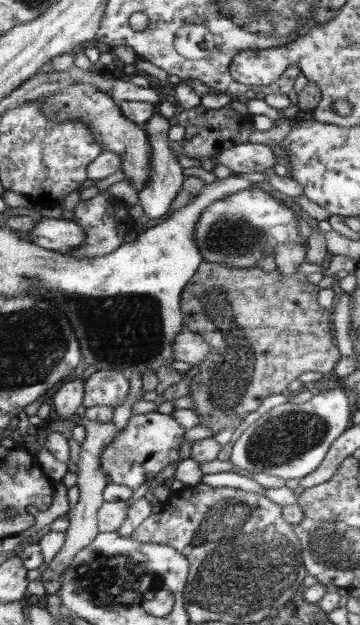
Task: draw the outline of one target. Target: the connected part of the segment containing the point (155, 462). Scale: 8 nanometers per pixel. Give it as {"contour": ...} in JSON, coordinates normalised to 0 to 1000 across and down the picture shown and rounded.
{"contour":[[[439,658],[367,664],[344,690],[322,696],[311,709],[286,718],[286,725],[275,725],[275,739],[289,757],[308,762],[314,773],[381,784],[397,773],[428,766],[461,744],[503,738],[497,712],[508,696],[508,683],[469,664]]]}

